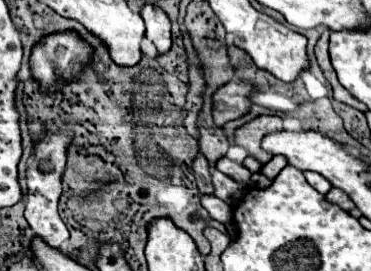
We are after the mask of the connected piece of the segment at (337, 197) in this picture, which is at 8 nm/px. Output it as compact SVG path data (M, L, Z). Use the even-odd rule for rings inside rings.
M332 188L328 194L326 194L326 200L328 202L334 202L334 204L338 204L340 208L344 208L344 210L352 210L354 208L354 204L352 204L352 200L344 194L344 192L340 192L340 188Z

